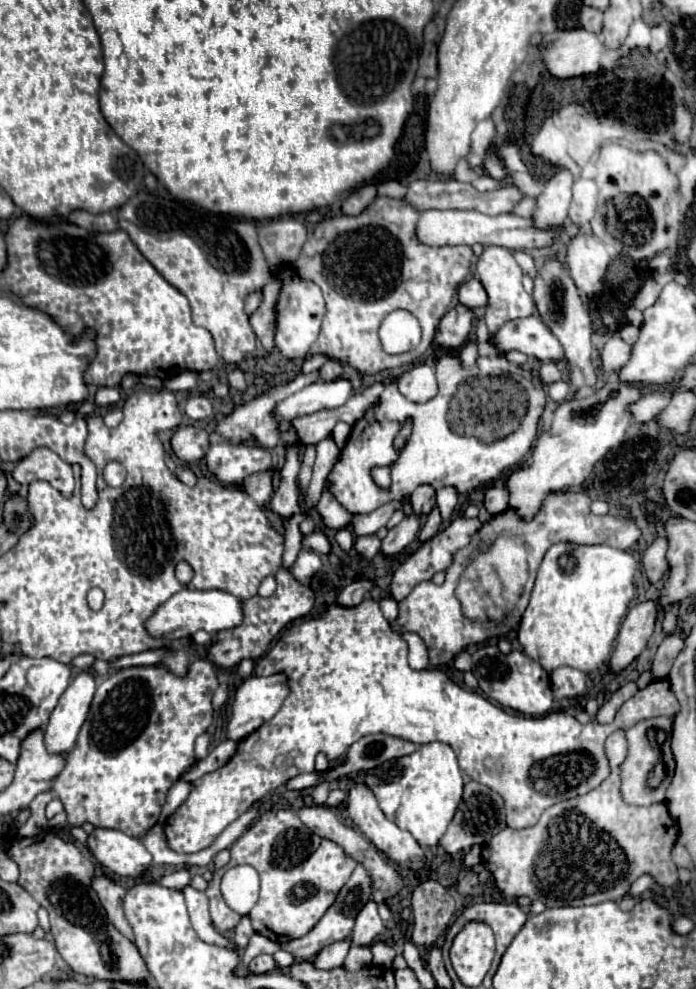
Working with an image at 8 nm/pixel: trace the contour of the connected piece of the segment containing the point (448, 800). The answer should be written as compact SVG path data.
M429 742L429 744L419 746L413 754L383 762L381 766L377 766L373 770L363 772L361 780L379 800L379 806L381 806L383 814L391 822L395 822L401 830L411 832L411 836L421 846L435 846L439 842L439 838L445 834L449 822L453 820L453 814L455 814L455 810L461 802L461 794L463 794L463 774L459 770L457 756L455 756L453 748L449 744L443 744L443 742Z

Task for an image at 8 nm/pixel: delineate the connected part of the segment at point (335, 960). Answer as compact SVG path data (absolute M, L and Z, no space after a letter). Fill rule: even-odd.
M351 936L339 940L339 942L333 942L329 946L325 946L325 950L321 950L317 954L315 966L321 968L321 970L331 970L331 968L343 966L343 960L345 960L349 948L351 948Z

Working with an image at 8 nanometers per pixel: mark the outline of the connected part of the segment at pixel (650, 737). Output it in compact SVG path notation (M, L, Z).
M663 716L641 720L627 730L629 756L621 766L621 792L625 802L635 806L649 806L653 802L665 800L665 792L675 774L675 760L671 752L671 732L673 732L673 720Z

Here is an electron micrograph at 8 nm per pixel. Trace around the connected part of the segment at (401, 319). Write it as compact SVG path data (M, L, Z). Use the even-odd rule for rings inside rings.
M395 310L383 320L379 338L387 354L400 354L419 344L421 327L407 310Z

